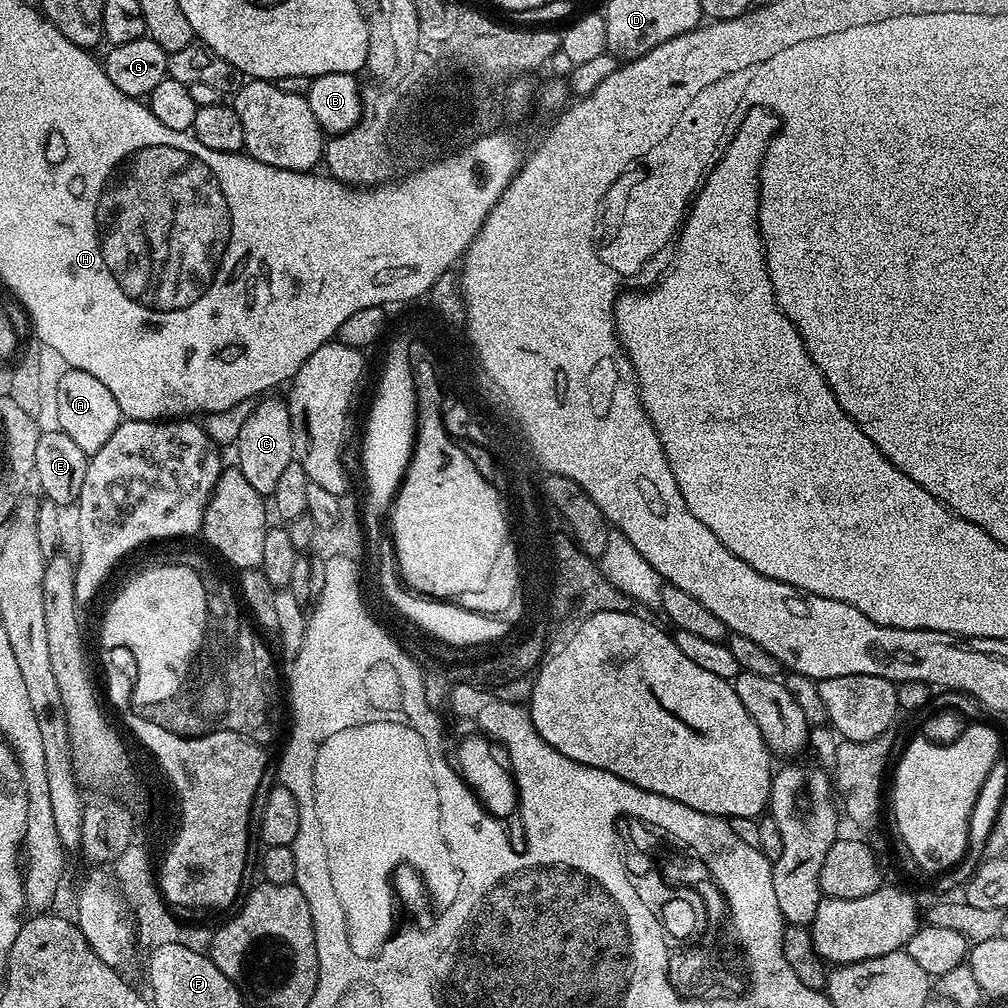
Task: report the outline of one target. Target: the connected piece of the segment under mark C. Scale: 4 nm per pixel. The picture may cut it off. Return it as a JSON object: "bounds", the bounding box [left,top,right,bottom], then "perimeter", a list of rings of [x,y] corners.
{"bounds":[234,394,294,497],"perimeter":[[[276,394],[261,399],[253,407],[250,418],[246,418],[246,423],[242,426],[242,434],[234,445],[234,451],[236,451],[237,460],[235,463],[246,478],[246,482],[250,482],[250,486],[254,486],[254,490],[258,490],[260,496],[271,497],[281,475],[286,471],[286,466],[290,466],[290,462],[294,459],[292,423],[287,399],[280,397],[279,400]]]}

